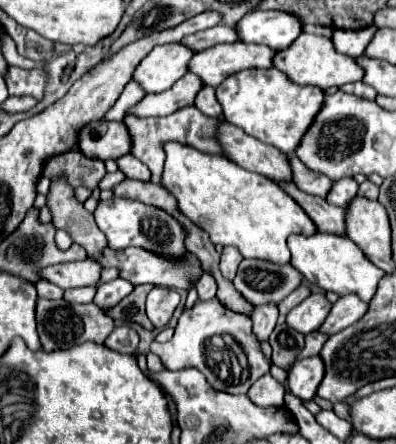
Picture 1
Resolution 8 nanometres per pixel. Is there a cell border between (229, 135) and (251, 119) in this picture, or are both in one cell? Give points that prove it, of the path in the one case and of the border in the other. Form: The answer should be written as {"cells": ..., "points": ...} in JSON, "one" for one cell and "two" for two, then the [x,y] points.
{"cells":"two","points":[[223,120],[238,126],[246,135],[253,136],[253,138],[257,138],[262,143],[274,146],[278,148],[278,151],[288,155]]}

